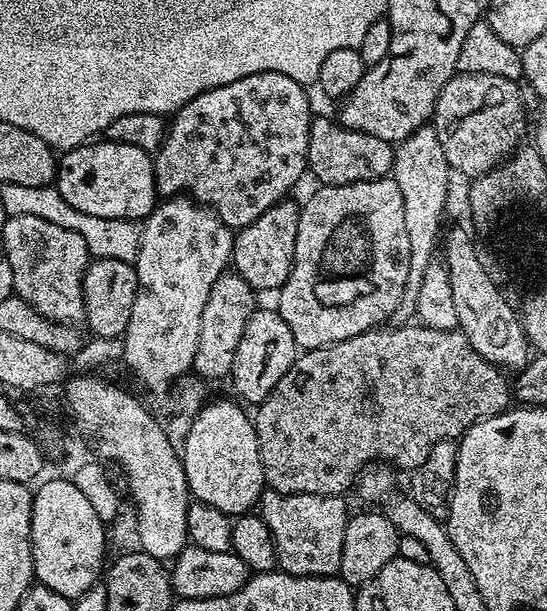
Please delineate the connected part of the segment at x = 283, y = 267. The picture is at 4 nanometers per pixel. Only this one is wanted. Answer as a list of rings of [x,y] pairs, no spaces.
[[[296,200],[277,201],[260,219],[248,223],[248,227],[234,234],[233,272],[239,273],[256,291],[271,289],[277,291],[288,279],[296,251],[296,231],[300,223],[300,205]]]

